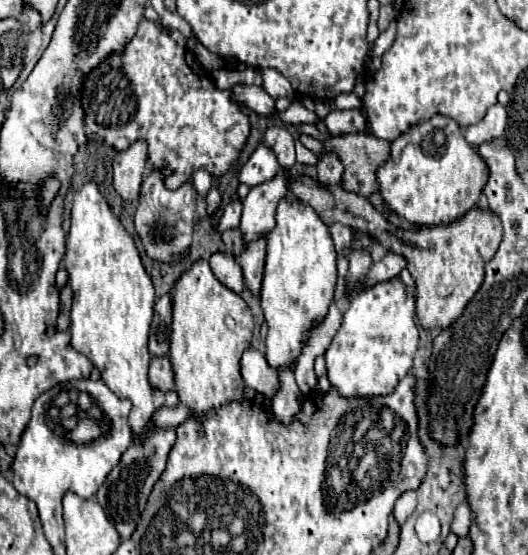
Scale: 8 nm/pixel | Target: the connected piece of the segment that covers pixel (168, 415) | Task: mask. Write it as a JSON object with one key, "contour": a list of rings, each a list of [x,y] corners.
{"contour":[[[182,404],[174,406],[174,408],[160,408],[154,414],[154,426],[162,426],[162,428],[176,428],[178,424],[182,424],[186,418],[190,418],[190,410]]]}

